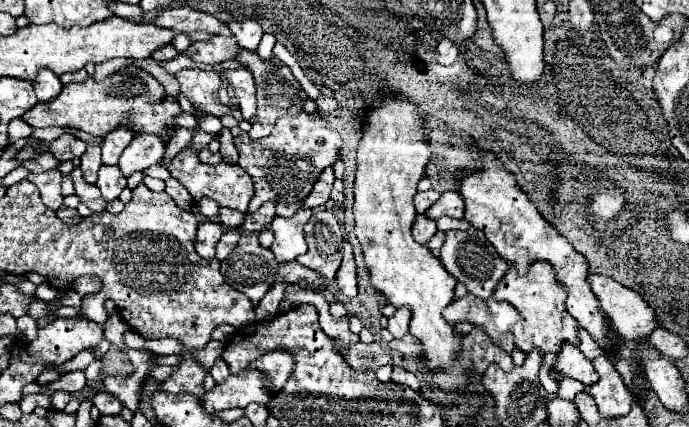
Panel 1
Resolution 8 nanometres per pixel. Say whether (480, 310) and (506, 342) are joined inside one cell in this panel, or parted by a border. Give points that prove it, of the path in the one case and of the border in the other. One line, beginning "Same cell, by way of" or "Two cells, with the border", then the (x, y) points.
Same cell, by way of (491, 327)

